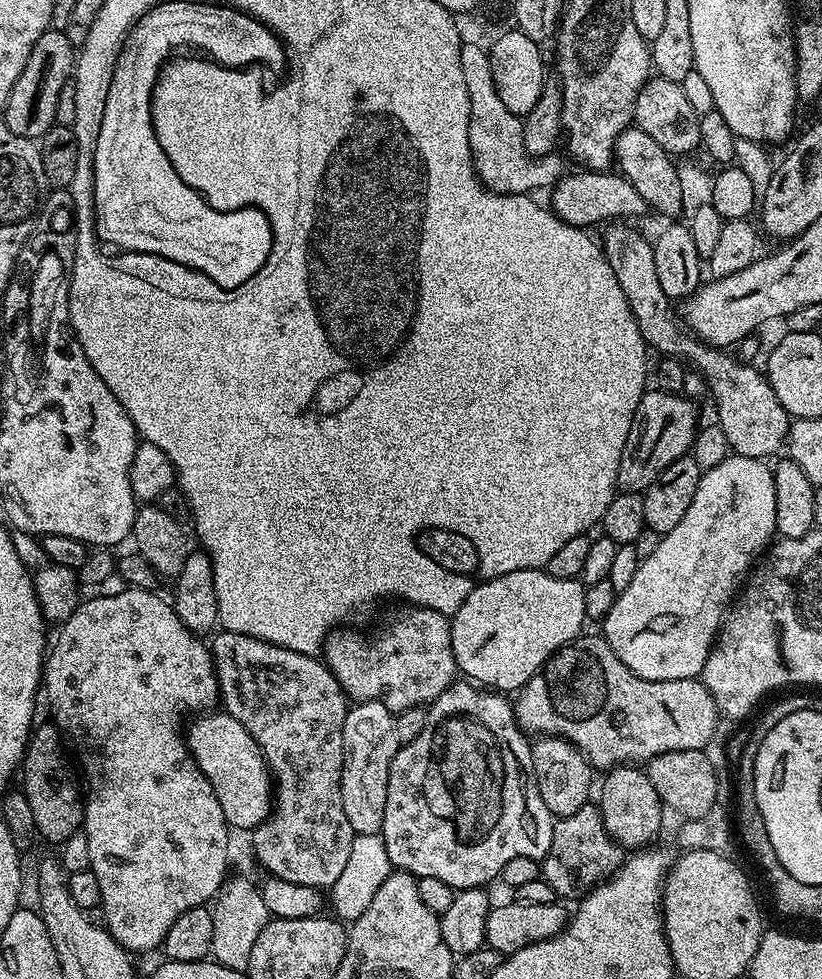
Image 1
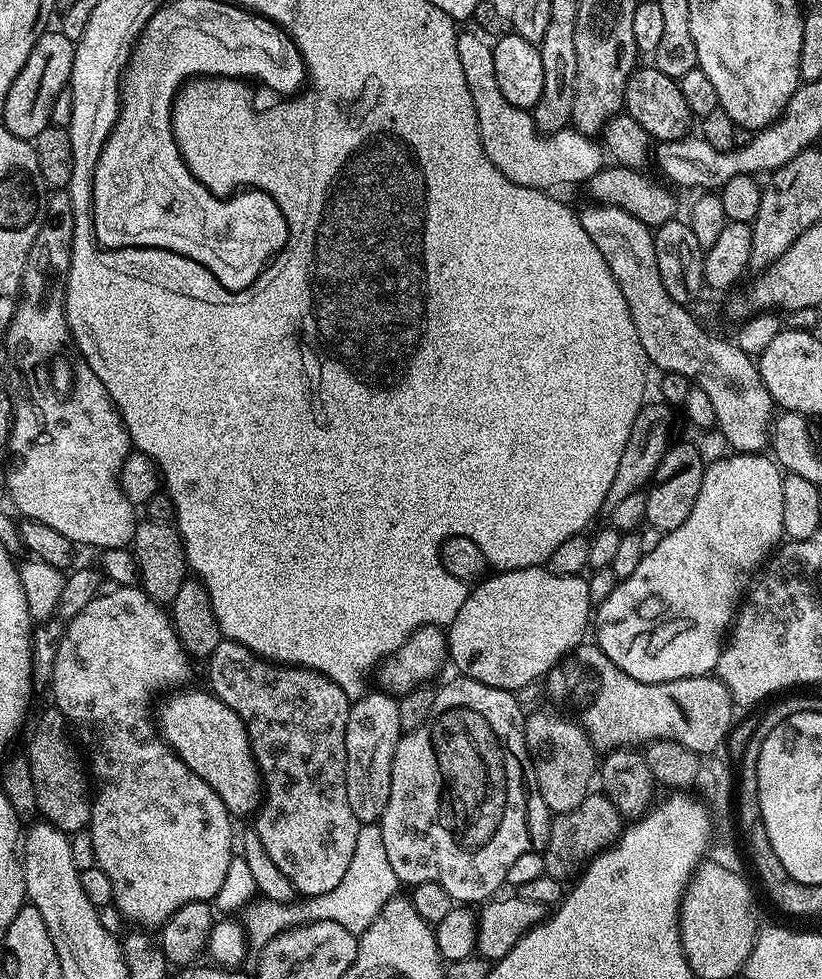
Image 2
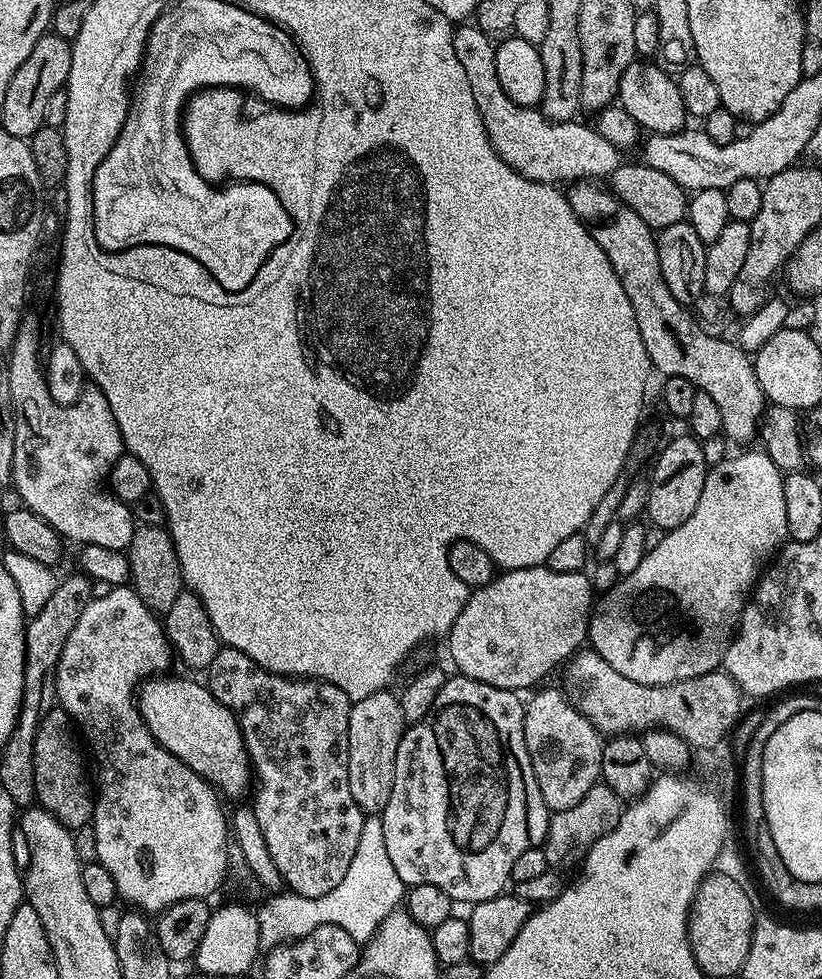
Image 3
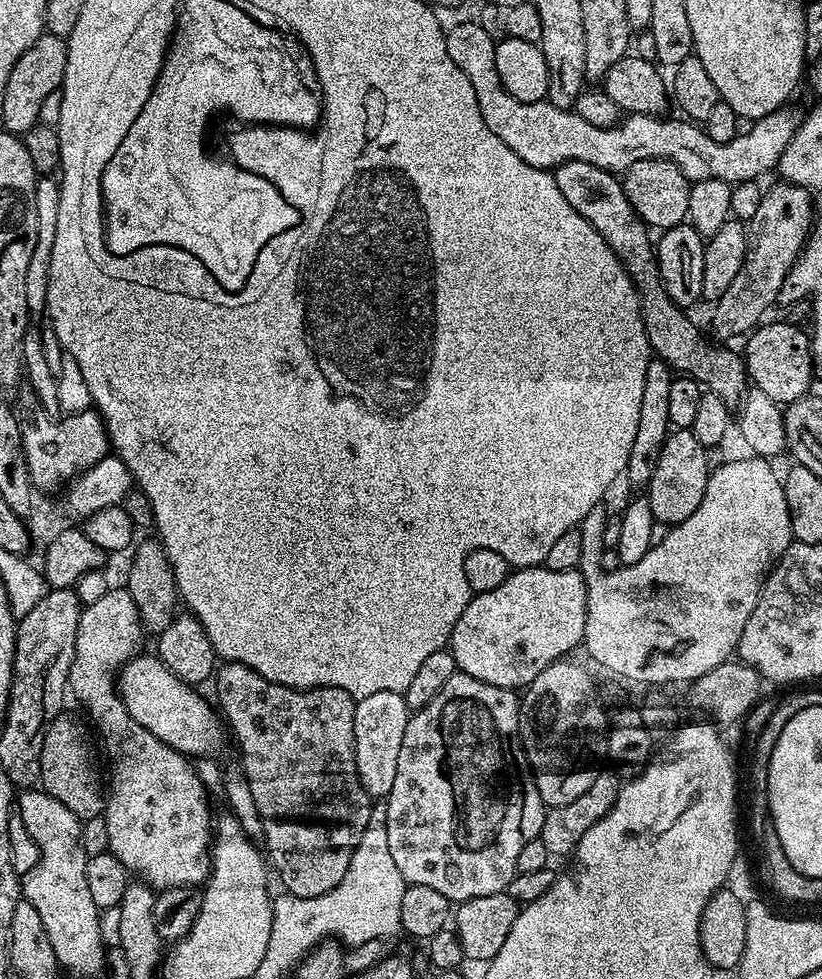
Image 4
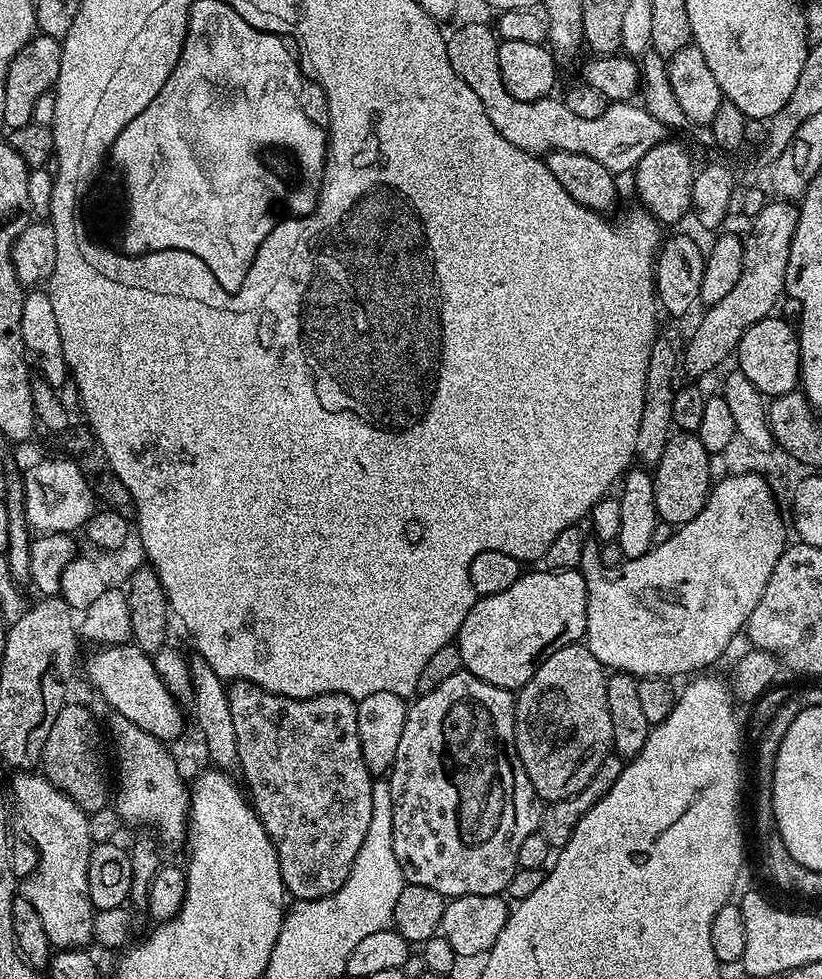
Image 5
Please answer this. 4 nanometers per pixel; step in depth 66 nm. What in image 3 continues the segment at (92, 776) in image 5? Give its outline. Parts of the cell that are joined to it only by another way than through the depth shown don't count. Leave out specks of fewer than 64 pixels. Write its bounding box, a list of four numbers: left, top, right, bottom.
[32,706,94,830]

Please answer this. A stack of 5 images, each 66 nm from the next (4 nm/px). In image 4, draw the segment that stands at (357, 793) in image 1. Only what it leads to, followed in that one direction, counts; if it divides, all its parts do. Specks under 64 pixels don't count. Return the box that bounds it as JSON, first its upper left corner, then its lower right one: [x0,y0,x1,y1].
[354,688,410,798]

